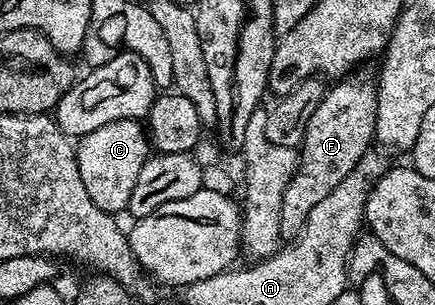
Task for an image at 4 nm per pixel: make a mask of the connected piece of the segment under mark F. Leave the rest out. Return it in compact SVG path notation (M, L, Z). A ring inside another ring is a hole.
M342 78L337 81L335 88L331 87L326 95L322 97L321 102L316 106L316 110L310 115L308 126L304 129L306 141L300 145L300 155L298 158L298 167L295 170L294 177L284 192L284 198L281 202L281 220L279 237L286 242L297 240L300 233L303 232L304 222L316 206L316 202L321 202L344 182L351 170L362 160L364 153L371 151L374 140L374 132L378 128L378 89L375 81L370 80L350 80L354 78Z

